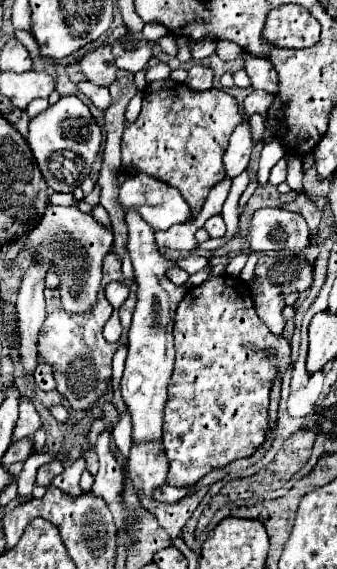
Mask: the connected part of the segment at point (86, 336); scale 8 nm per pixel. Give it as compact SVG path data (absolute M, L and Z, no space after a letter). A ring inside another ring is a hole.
M108 253L104 257L102 285L100 285L100 291L98 291L98 303L92 307L92 311L76 313L76 315L66 313L62 303L60 303L58 289L46 289L44 291L44 295L46 295L46 321L42 323L42 329L40 329L40 335L38 335L38 361L52 367L54 379L58 383L58 393L68 399L68 403L74 411L88 411L96 405L96 401L100 397L106 395L108 383L112 379L112 357L118 351L118 347L128 345L128 329L130 329L130 321L132 321L132 311L134 311L134 305L136 305L136 281L126 279L122 275L120 265L122 265L122 261L120 261L118 255ZM110 281L120 281L120 283L130 287L130 297L120 307L120 321L122 321L124 333L122 333L118 343L108 343L102 337L102 327L114 311L112 305L108 303L106 295L104 295L104 287Z

